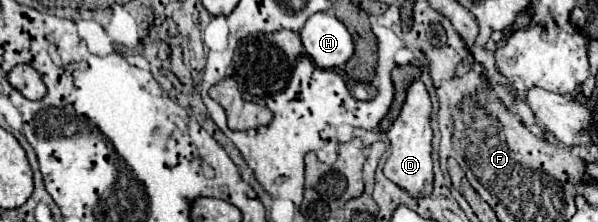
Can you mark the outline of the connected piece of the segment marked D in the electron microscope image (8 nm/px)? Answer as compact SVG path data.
M413 81L407 89L407 99L403 103L403 109L399 117L393 121L393 125L387 131L387 137L391 141L391 155L383 167L383 173L387 179L391 179L397 187L405 189L411 197L427 197L433 187L433 161L431 161L431 125L429 125L429 111L431 101L425 91L425 85L421 81Z

